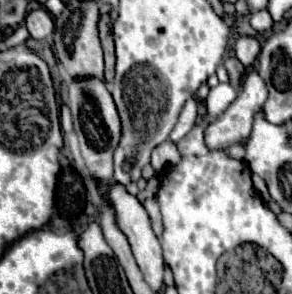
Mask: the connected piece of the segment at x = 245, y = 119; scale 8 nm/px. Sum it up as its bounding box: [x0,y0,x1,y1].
[205,69,267,149]

